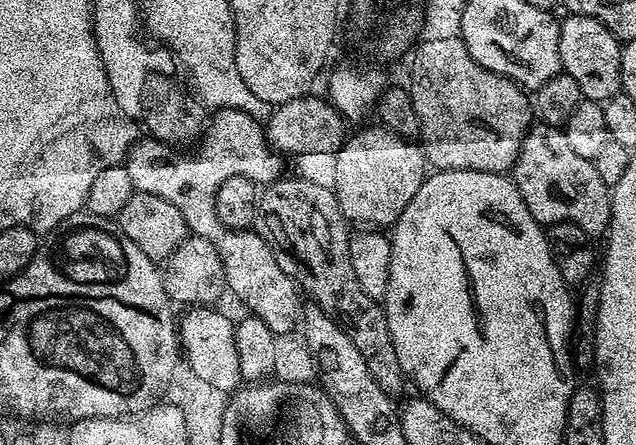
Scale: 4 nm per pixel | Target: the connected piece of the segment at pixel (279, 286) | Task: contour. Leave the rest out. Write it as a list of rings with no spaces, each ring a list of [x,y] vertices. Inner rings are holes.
[[[215,110],[212,117],[214,119],[206,135],[205,130],[201,135],[202,143],[195,154],[177,154],[173,145],[149,136],[134,142],[124,165],[128,176],[132,176],[135,191],[155,194],[180,208],[187,231],[195,238],[208,239],[216,248],[226,277],[225,289],[229,293],[231,290],[250,309],[247,311],[253,317],[264,320],[275,336],[283,336],[300,322],[299,287],[280,268],[280,264],[276,264],[270,245],[257,232],[253,229],[229,230],[220,216],[216,216],[216,192],[224,180],[233,174],[242,174],[259,184],[277,182],[284,174],[283,159],[271,150],[259,119],[239,110]]]

